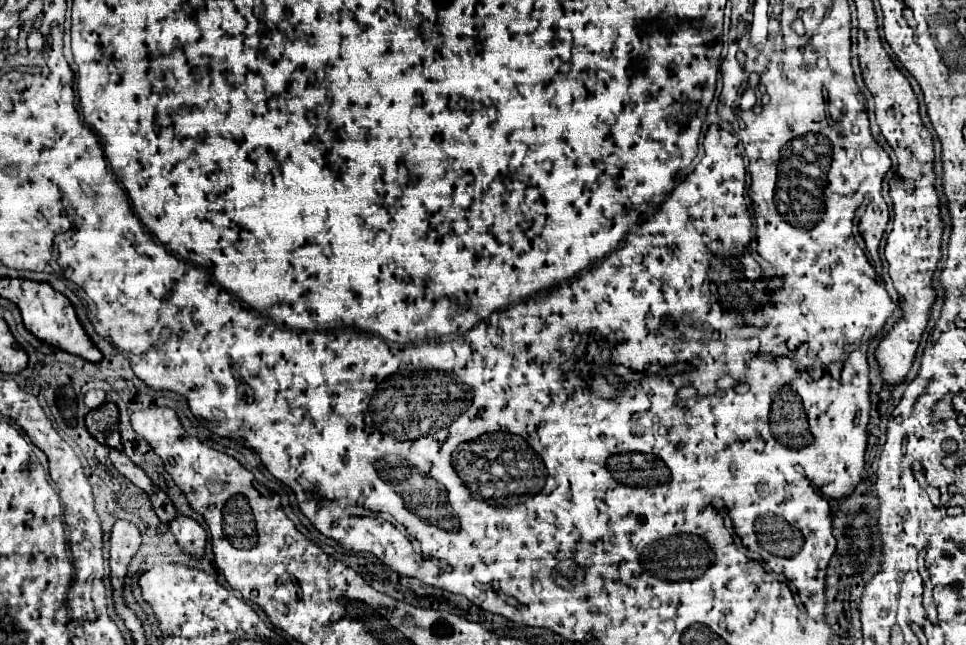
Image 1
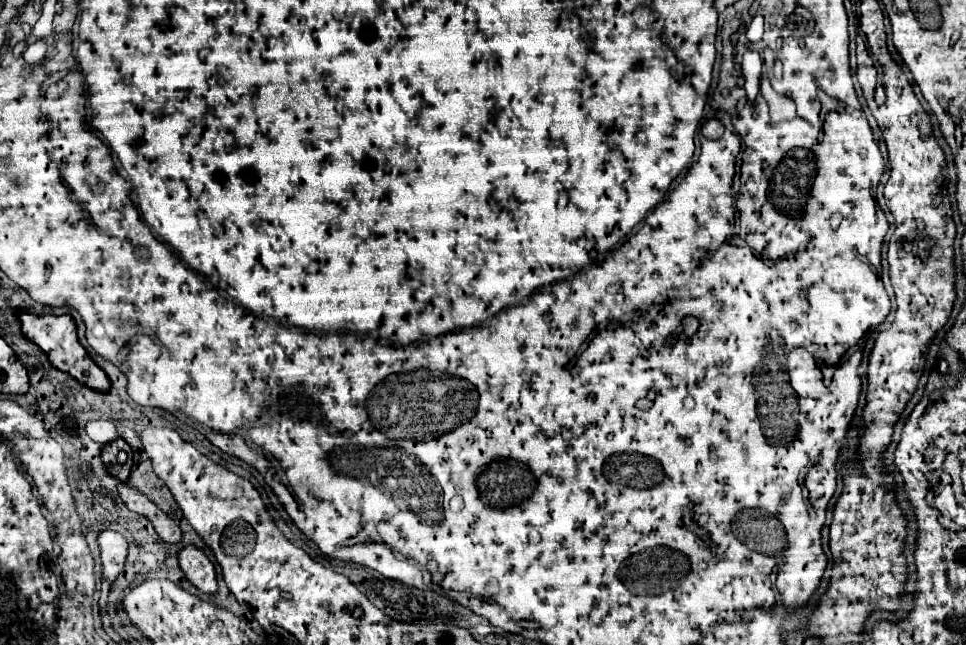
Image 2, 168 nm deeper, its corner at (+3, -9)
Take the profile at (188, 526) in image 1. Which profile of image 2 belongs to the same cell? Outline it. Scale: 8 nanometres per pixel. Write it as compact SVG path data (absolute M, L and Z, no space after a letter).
M185 546L179 552L179 566L185 572L185 578L205 594L217 594L215 568L209 558L195 546Z

